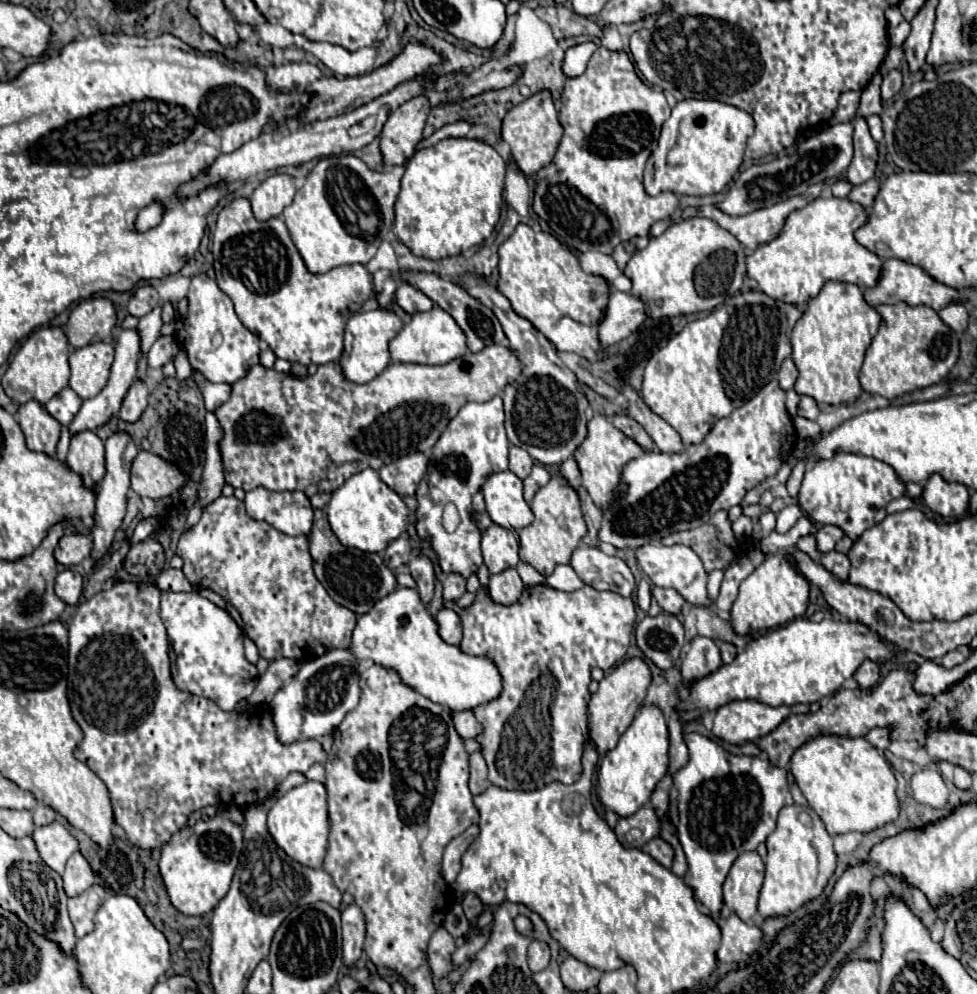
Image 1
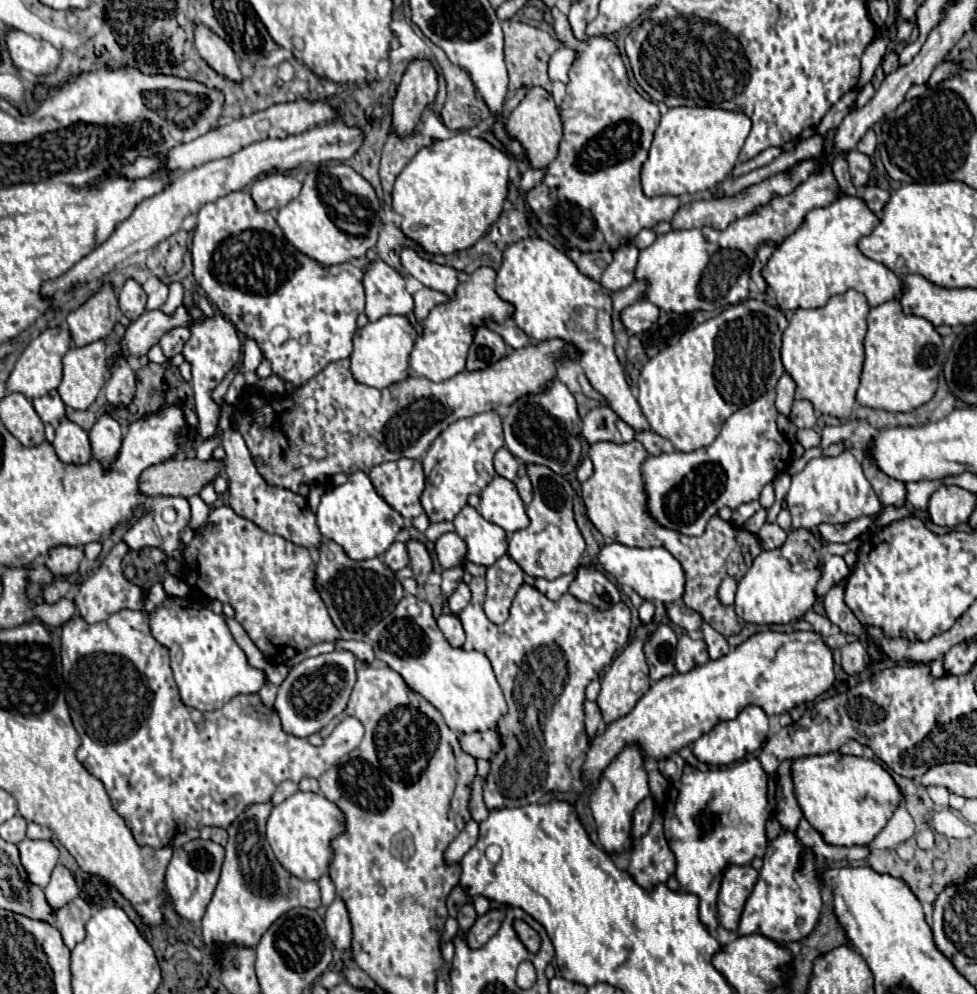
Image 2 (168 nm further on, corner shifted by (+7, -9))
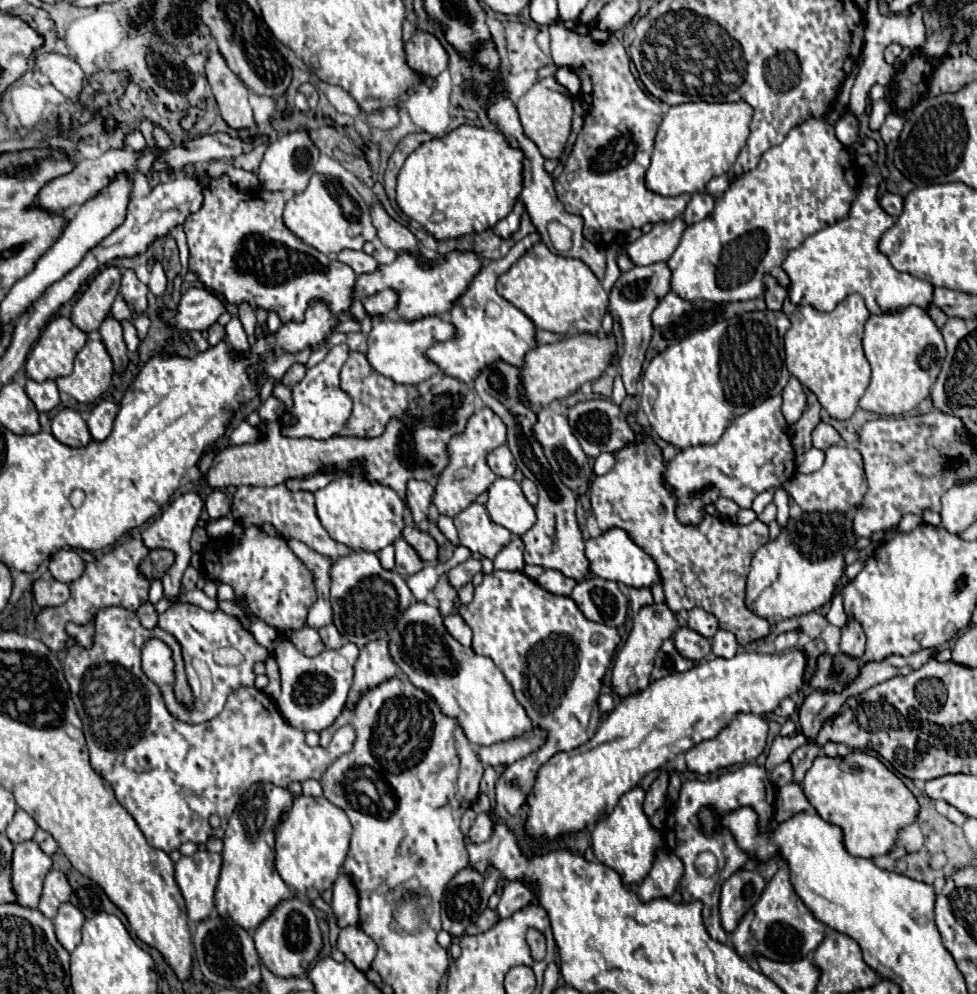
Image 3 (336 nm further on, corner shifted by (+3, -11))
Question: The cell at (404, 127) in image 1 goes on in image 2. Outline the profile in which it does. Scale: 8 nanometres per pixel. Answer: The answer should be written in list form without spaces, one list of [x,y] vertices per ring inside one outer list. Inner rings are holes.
[[[411,60],[393,100],[393,130],[411,134],[421,112],[437,96],[437,72],[431,60]]]

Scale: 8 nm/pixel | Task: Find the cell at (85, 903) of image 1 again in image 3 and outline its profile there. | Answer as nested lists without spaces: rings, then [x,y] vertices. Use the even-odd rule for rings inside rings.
[[[71,902],[61,904],[57,916],[53,918],[53,924],[55,924],[57,940],[65,950],[73,952],[73,948],[81,942],[83,922],[85,922],[85,916],[77,906],[73,906]]]

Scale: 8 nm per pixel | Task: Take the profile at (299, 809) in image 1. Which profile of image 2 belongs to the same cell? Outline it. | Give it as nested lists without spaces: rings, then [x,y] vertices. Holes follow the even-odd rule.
[[[295,792],[281,804],[277,804],[267,820],[267,842],[279,860],[279,864],[299,880],[319,880],[331,860],[333,852],[329,848],[331,840],[345,832],[345,816],[343,812],[327,800],[323,794],[313,792]]]

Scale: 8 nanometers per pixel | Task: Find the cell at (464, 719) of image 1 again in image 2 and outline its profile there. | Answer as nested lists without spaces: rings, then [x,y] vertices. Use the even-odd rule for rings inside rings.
[[[497,730],[477,732],[477,734],[459,734],[461,748],[473,758],[491,760],[501,750],[501,736]]]

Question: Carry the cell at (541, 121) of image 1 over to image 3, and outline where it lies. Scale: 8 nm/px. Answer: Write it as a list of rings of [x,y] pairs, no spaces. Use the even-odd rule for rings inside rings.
[[[545,78],[537,82],[529,92],[525,92],[517,102],[517,112],[525,130],[525,136],[531,138],[541,156],[549,160],[557,160],[563,152],[563,146],[571,132],[571,118],[573,118],[573,98],[567,94],[567,90],[559,84],[555,84],[553,78]]]

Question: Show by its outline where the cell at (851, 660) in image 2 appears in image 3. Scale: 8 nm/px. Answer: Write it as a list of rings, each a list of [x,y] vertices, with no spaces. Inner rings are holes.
[[[849,618],[845,628],[843,628],[843,636],[841,636],[841,652],[847,656],[863,656],[865,654],[865,634],[859,626],[857,620]]]

